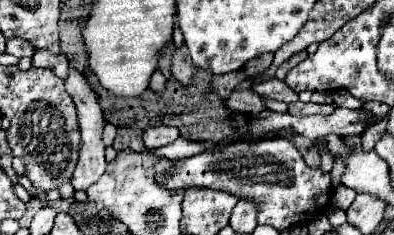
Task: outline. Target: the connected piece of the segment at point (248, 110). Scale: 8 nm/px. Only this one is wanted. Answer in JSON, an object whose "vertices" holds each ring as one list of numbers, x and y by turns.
{"vertices":[[234,90,232,96,226,100,226,106,230,106,232,110,256,116,262,110,266,110,266,104,262,102,262,96,258,96,254,90]]}

